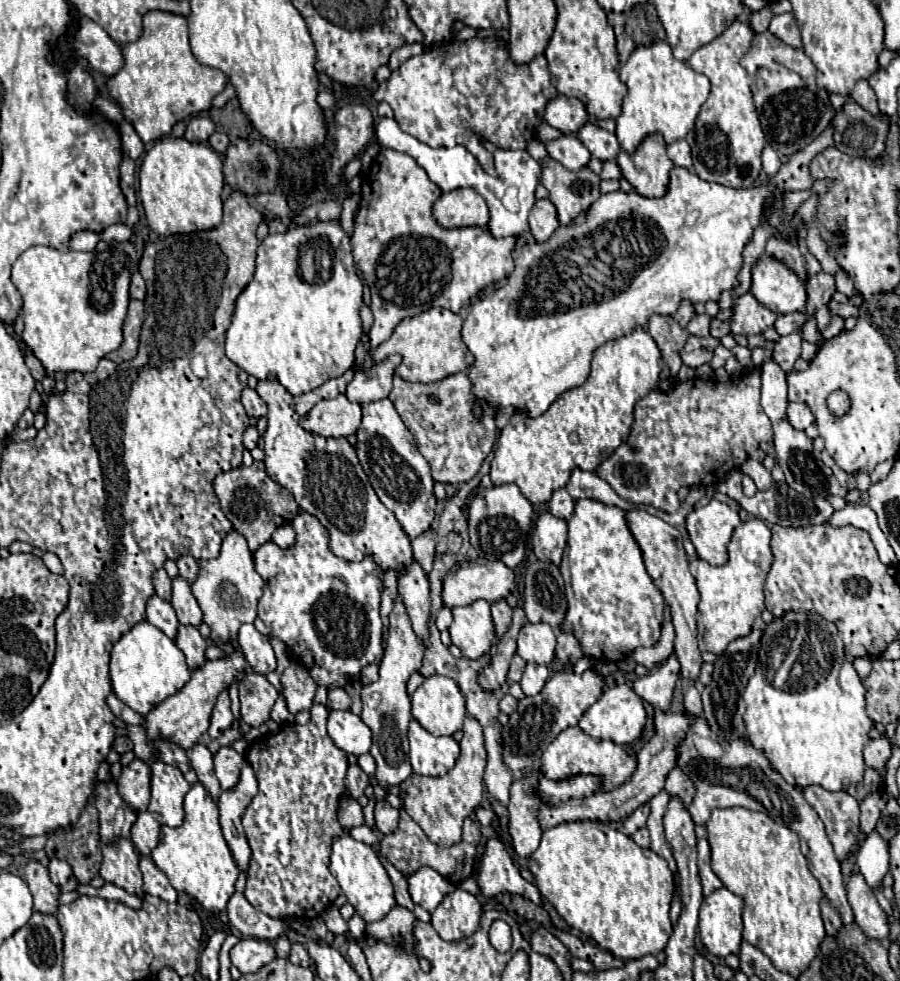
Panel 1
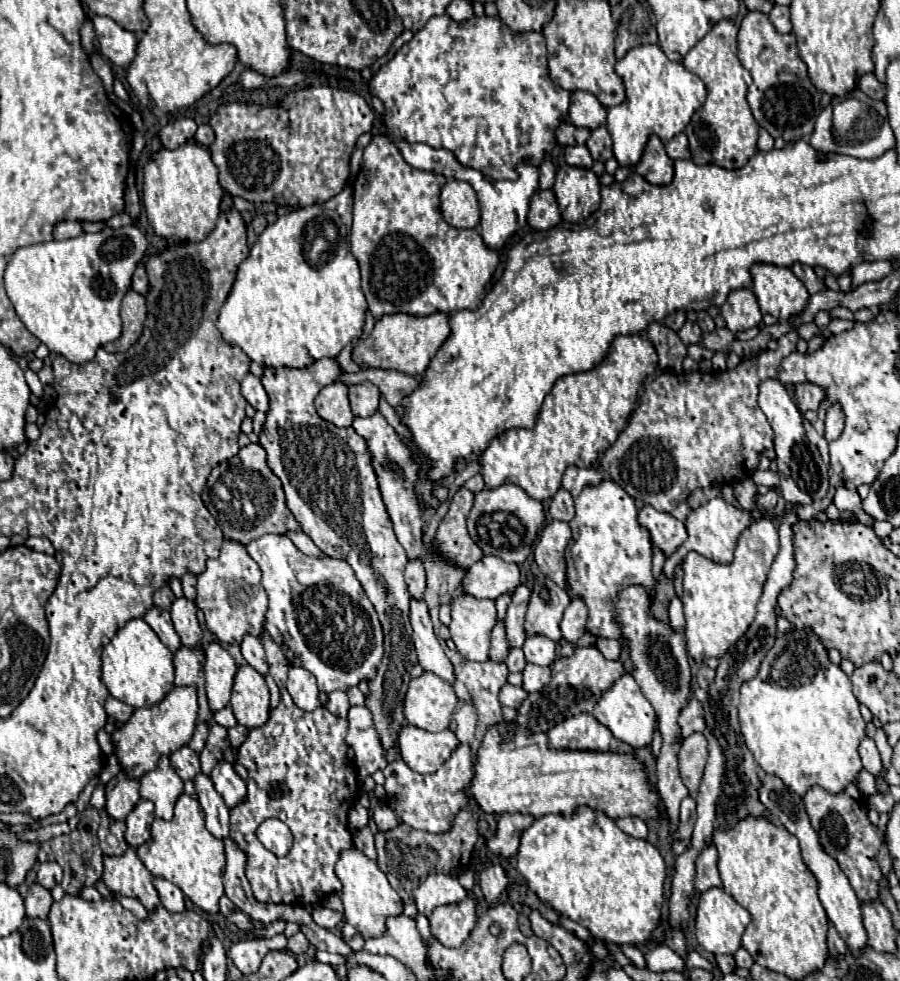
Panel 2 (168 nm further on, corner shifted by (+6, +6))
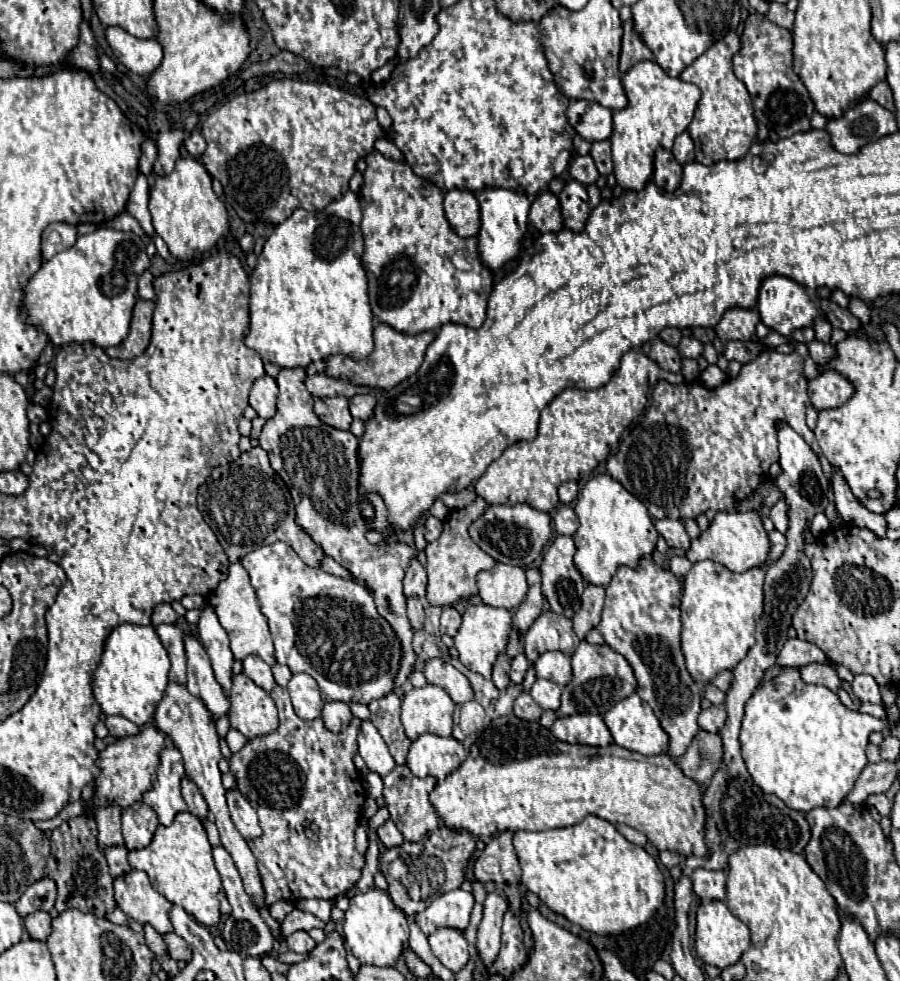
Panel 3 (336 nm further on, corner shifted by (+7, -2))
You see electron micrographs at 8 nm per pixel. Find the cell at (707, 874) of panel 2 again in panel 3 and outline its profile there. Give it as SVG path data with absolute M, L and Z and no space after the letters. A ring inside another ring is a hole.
M696 868L692 874L694 894L702 900L726 900L726 874L724 870Z

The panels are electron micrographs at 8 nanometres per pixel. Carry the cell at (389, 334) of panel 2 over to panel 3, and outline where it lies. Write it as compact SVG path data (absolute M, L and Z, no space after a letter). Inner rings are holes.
M378 324L374 328L374 350L370 352L370 356L366 356L362 360L354 360L350 356L342 356L342 354L330 356L328 368L324 374L336 376L336 378L346 378L350 382L364 384L364 386L376 386L380 390L390 390L390 388L398 386L400 382L404 382L408 376L416 374L416 370L424 362L424 354L428 350L428 346L432 344L434 338L436 338L436 332L432 332L432 330L420 332L420 334L404 334L404 332L394 330L388 324Z

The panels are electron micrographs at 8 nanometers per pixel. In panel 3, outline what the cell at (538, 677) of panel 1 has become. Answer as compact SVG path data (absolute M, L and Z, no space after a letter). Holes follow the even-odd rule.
M536 678L530 696L540 704L542 710L556 710L556 706L560 706L560 686L552 680L546 678Z

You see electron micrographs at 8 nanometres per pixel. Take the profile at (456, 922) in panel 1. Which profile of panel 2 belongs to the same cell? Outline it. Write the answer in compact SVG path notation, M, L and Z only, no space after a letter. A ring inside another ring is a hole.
M467 898L461 904L439 906L429 916L429 922L431 922L431 934L443 946L457 948L469 938L475 922L477 922L475 902L471 898Z

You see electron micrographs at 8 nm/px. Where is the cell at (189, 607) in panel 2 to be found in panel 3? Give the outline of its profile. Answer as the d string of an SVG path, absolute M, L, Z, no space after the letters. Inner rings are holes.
M184 634L184 648L186 648L186 658L188 658L186 688L190 690L190 694L204 700L206 708L214 714L214 718L228 714L230 702L224 696L220 684L216 682L216 678L212 674L212 666L210 666L204 646L192 634Z

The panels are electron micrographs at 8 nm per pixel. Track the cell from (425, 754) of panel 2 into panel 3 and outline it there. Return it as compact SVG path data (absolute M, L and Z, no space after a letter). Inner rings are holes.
M422 734L412 742L406 766L418 778L434 776L438 780L444 780L464 760L466 760L466 750L456 738Z

